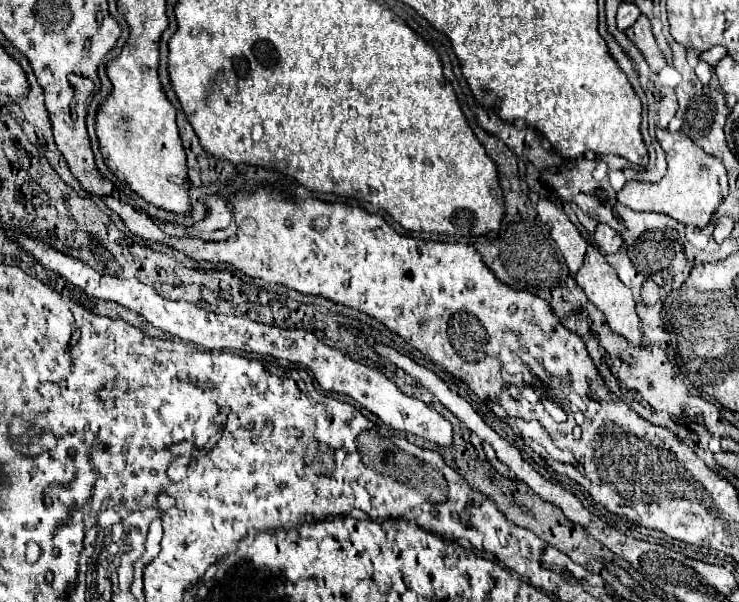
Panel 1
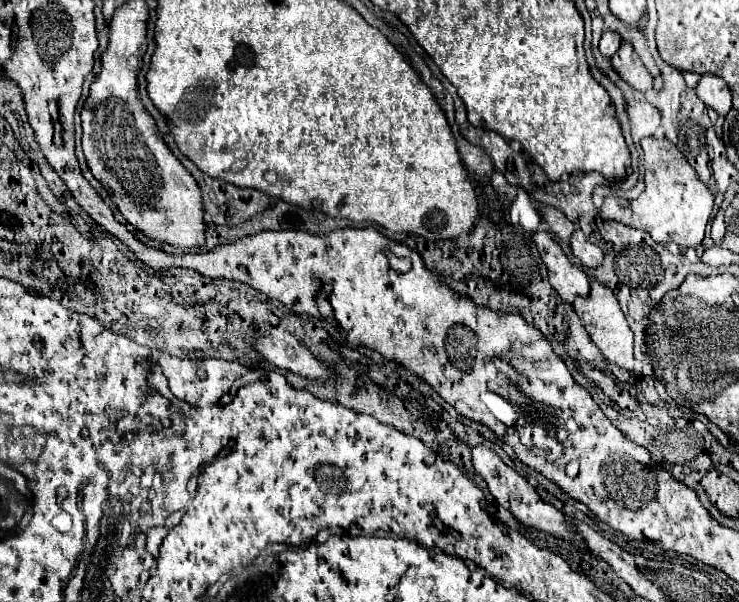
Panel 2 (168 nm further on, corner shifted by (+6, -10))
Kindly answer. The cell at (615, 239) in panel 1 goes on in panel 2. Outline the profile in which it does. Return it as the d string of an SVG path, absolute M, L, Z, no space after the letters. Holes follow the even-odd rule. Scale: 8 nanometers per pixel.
M575 230L571 234L571 250L573 250L573 256L587 268L597 268L601 262L603 262L603 250L595 244L591 244L589 240L585 240L583 232L581 230Z

